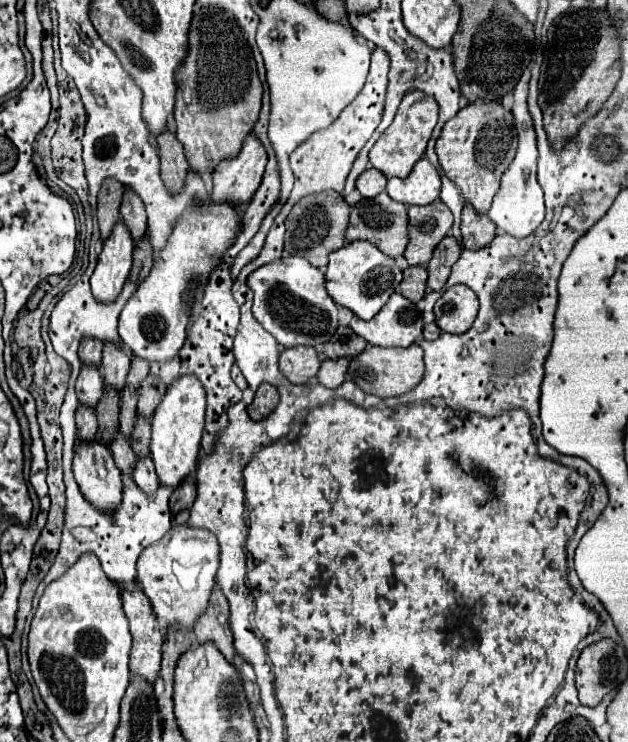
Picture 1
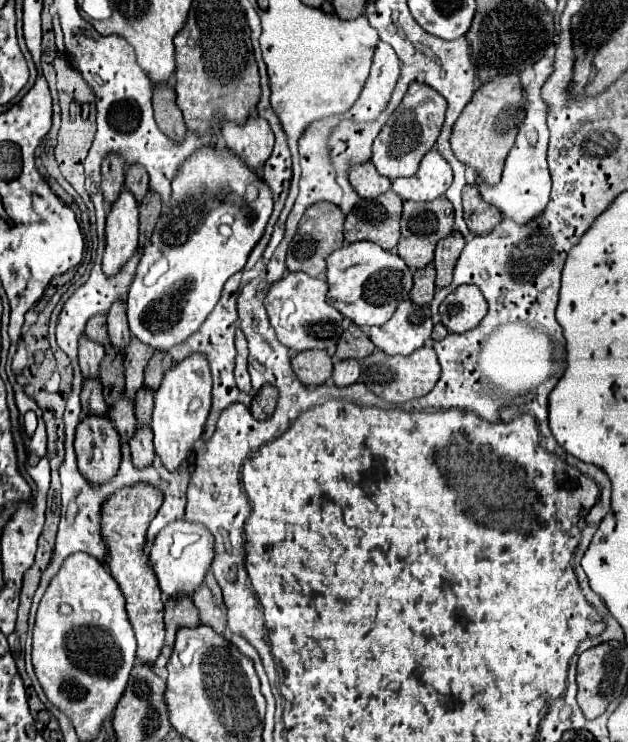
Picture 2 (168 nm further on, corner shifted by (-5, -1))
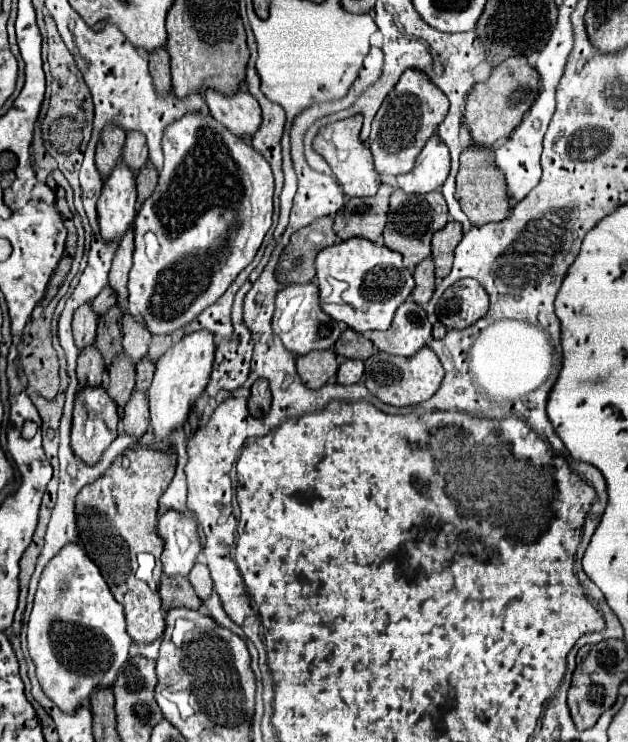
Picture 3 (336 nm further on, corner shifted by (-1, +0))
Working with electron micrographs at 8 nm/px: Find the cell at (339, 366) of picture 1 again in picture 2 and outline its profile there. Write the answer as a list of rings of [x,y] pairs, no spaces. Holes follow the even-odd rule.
[[[339,360],[339,362],[335,362],[335,366],[333,366],[333,382],[337,384],[337,386],[351,386],[351,384],[355,384],[357,382],[357,378],[359,378],[359,362],[355,362],[355,360]]]

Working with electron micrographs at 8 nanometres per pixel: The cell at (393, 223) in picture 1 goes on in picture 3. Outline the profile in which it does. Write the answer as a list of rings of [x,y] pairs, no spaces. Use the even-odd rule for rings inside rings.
[[[381,183],[379,191],[373,197],[355,197],[337,211],[335,217],[335,233],[339,239],[365,237],[373,243],[381,243],[383,227],[387,223],[389,197],[393,189]]]

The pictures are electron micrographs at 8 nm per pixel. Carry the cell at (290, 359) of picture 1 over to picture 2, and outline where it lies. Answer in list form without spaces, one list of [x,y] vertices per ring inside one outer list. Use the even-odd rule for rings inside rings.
[[[307,350],[303,354],[297,354],[295,358],[291,358],[291,366],[299,382],[307,386],[317,386],[327,382],[333,370],[333,362],[329,354],[323,350]]]

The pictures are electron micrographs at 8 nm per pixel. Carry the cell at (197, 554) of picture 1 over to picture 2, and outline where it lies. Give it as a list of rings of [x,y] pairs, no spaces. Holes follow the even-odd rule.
[[[187,520],[167,524],[157,534],[149,552],[149,566],[157,576],[163,602],[177,596],[193,596],[195,590],[203,584],[203,578],[209,572],[213,558],[215,558],[215,538],[203,524],[193,524]]]

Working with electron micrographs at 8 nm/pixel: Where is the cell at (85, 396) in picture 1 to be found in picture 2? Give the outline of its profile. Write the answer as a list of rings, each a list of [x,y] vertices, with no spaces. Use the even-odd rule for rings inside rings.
[[[87,336],[81,338],[79,344],[79,366],[81,366],[81,374],[83,378],[99,378],[99,364],[105,356],[103,346],[99,346],[97,342],[91,342]]]

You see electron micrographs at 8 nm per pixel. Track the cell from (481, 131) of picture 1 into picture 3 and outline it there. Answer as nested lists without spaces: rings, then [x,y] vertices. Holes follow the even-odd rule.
[[[511,57],[497,65],[491,71],[491,77],[483,83],[477,83],[467,97],[465,123],[471,131],[473,143],[493,149],[493,145],[509,137],[533,105],[535,93],[539,93],[539,73],[527,63],[525,57]]]

